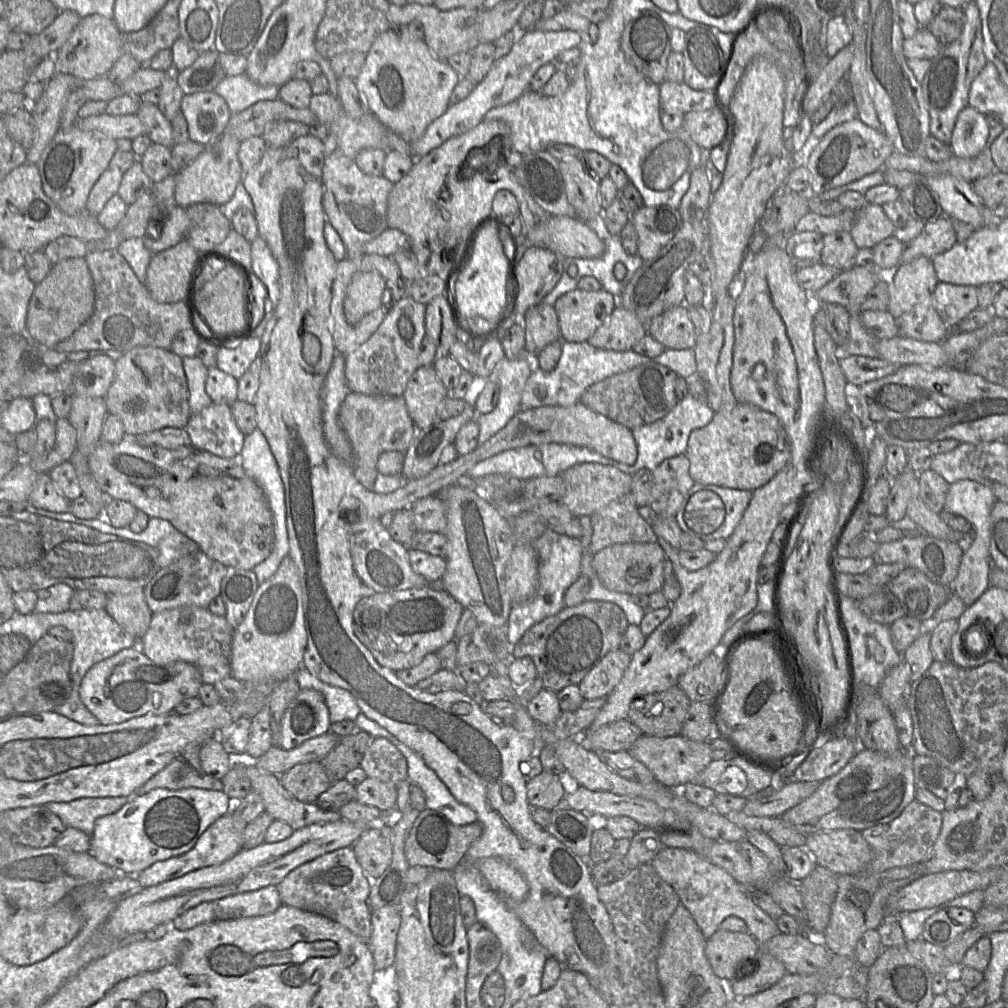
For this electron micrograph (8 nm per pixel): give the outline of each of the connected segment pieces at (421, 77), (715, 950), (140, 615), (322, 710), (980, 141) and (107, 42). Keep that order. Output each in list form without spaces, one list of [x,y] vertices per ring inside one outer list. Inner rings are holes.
[[[401,25],[392,29],[389,29],[381,33],[373,42],[371,48],[365,56],[365,63],[362,67],[360,74],[354,79],[358,92],[365,100],[366,108],[373,114],[388,130],[397,134],[406,143],[412,144],[422,137],[427,127],[431,122],[440,117],[450,106],[450,96],[458,81],[460,75],[454,71],[445,61],[438,59],[425,44],[424,40],[415,39],[408,31],[408,25]]]
[[[719,929],[706,940],[705,955],[717,977],[721,980],[740,981],[747,976],[745,967],[751,962],[757,968],[755,957],[762,946],[750,933]],[[745,963],[741,972],[739,967]]]
[[[142,588],[128,593],[111,594],[105,607],[111,618],[139,641],[146,633],[152,618]]]
[[[300,689],[281,718],[279,747],[290,750],[330,731],[329,709],[323,695]]]
[[[967,106],[959,112],[952,132],[950,149],[960,158],[975,157],[985,151],[989,126],[984,115]]]
[[[99,14],[81,18],[67,41],[55,52],[57,71],[70,74],[77,80],[105,76],[123,54],[122,32],[114,19]]]

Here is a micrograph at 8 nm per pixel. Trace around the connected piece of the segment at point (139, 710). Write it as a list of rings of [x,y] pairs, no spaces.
[[[136,645],[93,665],[82,679],[79,695],[83,704],[101,724],[110,725],[146,714],[174,713],[174,708],[181,701],[186,698],[197,697],[203,684],[201,672],[194,665],[183,661],[166,664],[156,663],[146,657]]]

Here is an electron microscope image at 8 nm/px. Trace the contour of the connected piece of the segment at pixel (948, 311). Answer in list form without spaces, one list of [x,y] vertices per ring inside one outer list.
[[[938,282],[933,307],[949,330],[978,307],[978,287]]]

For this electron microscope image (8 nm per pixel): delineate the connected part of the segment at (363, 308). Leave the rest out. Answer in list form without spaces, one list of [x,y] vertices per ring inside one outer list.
[[[358,270],[346,290],[344,315],[349,324],[356,324],[382,303],[385,280],[376,270]]]

